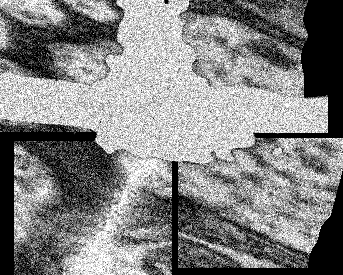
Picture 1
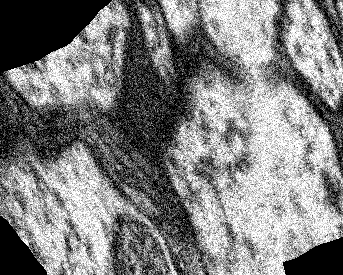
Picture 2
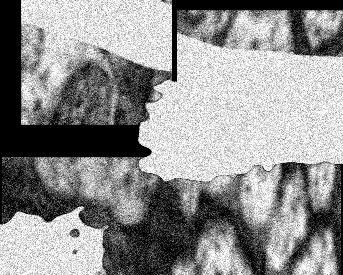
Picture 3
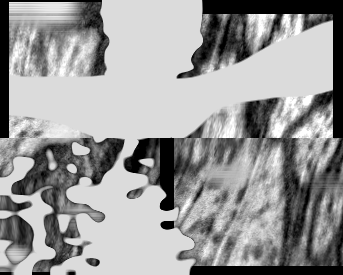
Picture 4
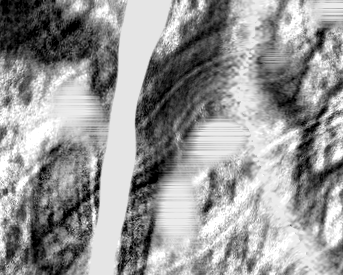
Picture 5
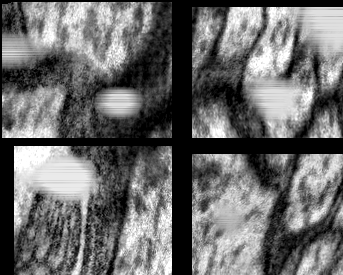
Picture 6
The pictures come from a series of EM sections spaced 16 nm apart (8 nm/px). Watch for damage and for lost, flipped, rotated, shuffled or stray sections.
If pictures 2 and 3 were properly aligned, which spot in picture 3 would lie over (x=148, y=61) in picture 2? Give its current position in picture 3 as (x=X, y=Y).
(x=175, y=195)

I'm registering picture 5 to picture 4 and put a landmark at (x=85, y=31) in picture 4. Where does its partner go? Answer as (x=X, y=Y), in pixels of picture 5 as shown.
(x=76, y=62)

